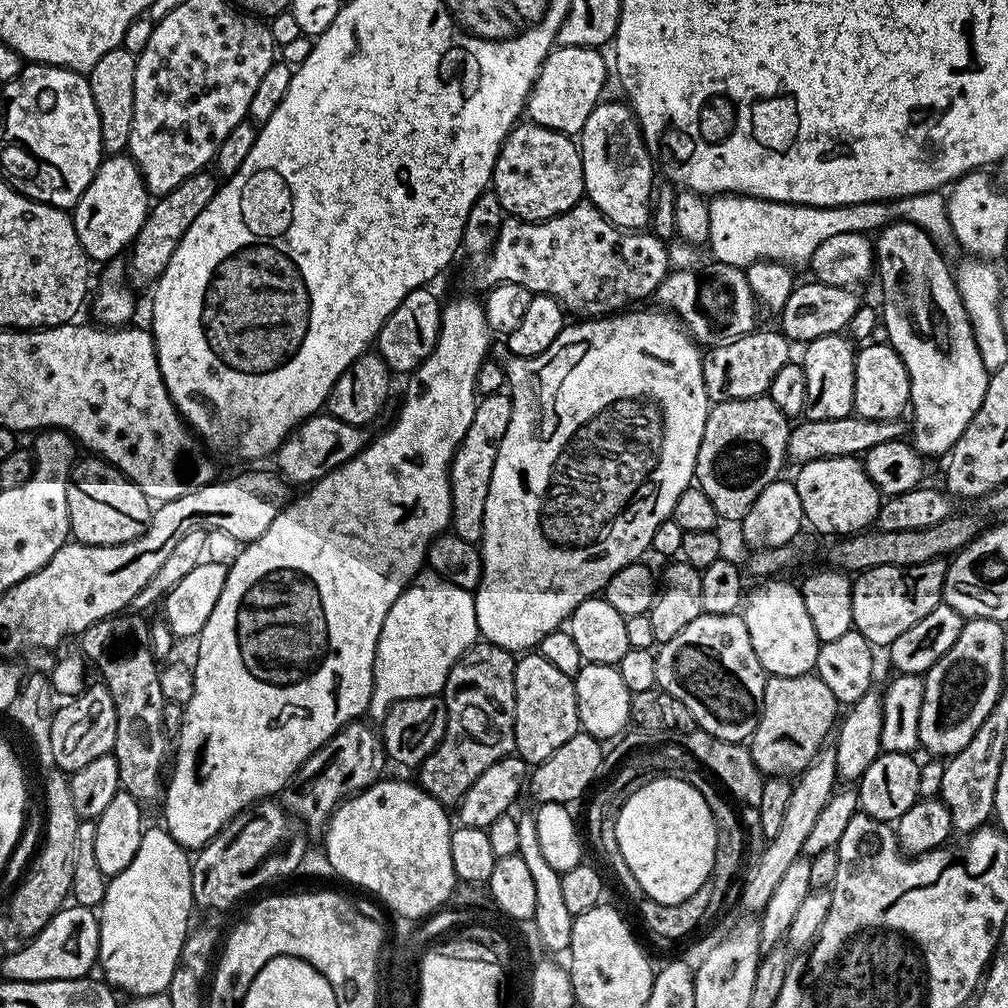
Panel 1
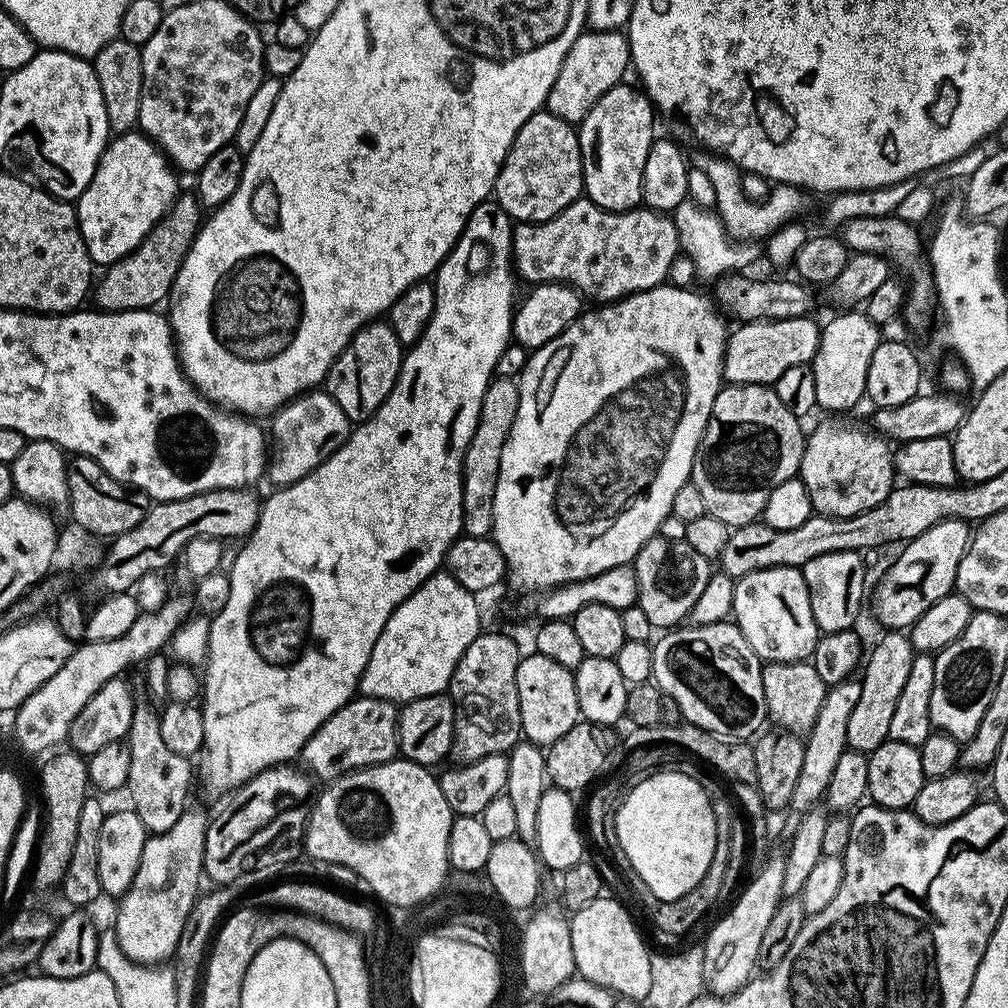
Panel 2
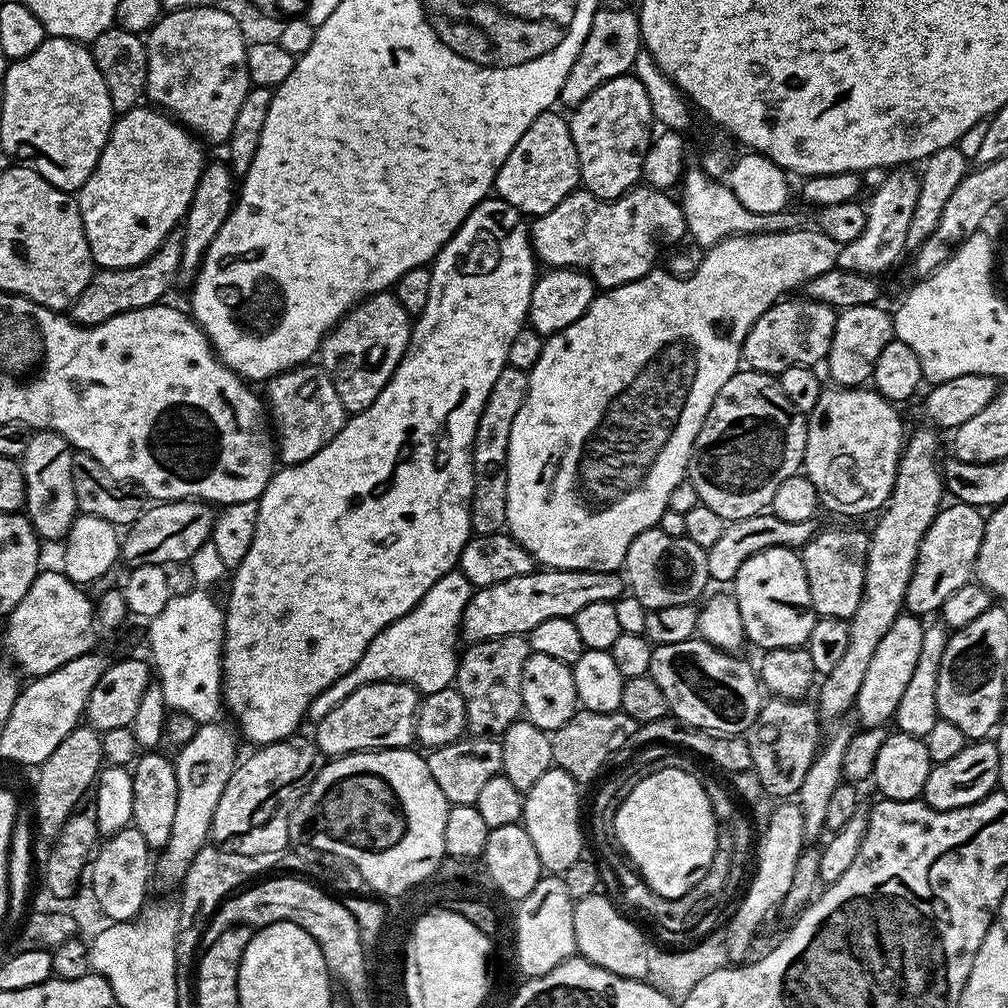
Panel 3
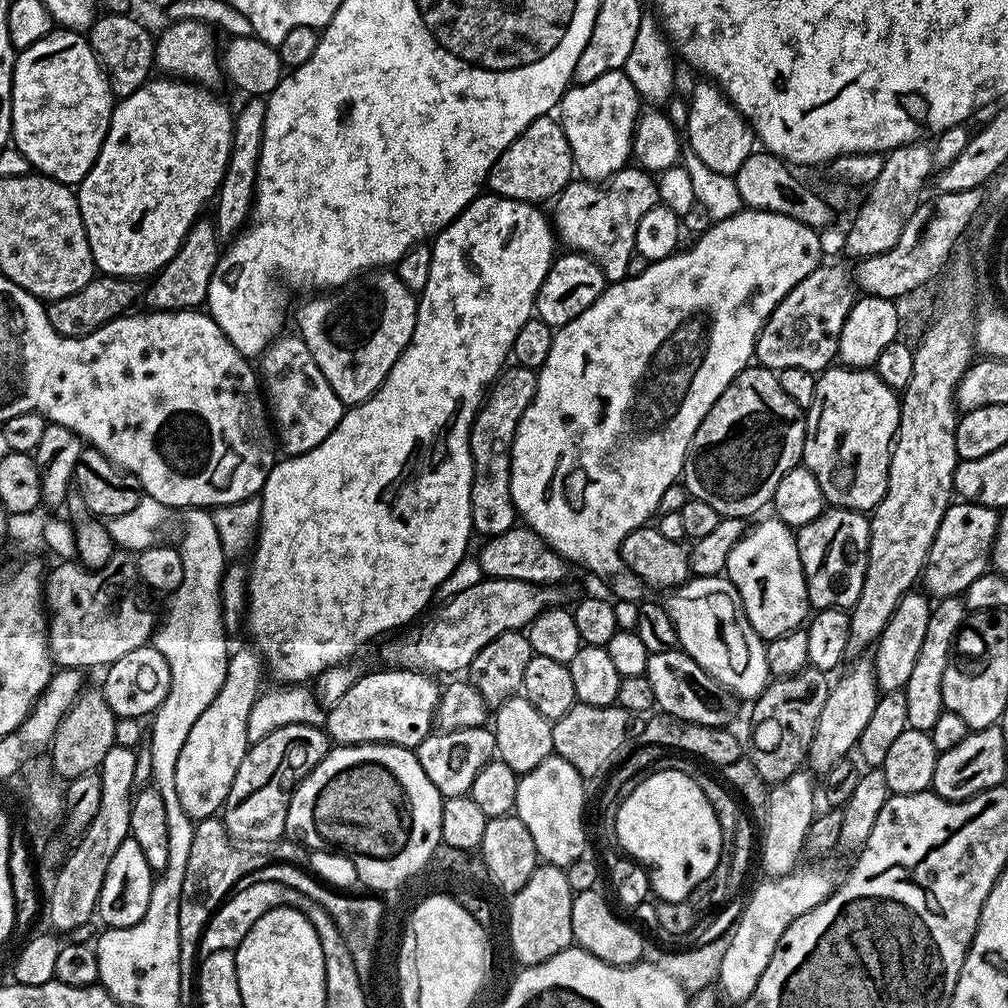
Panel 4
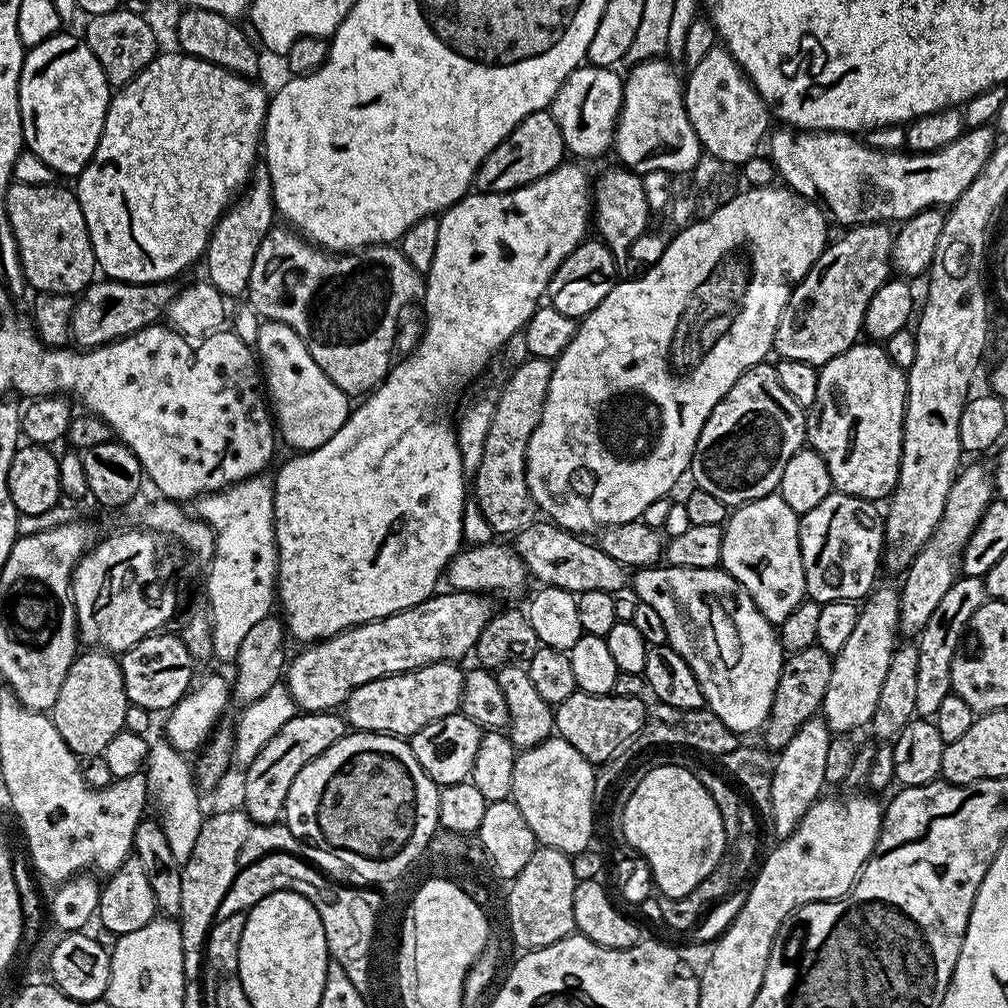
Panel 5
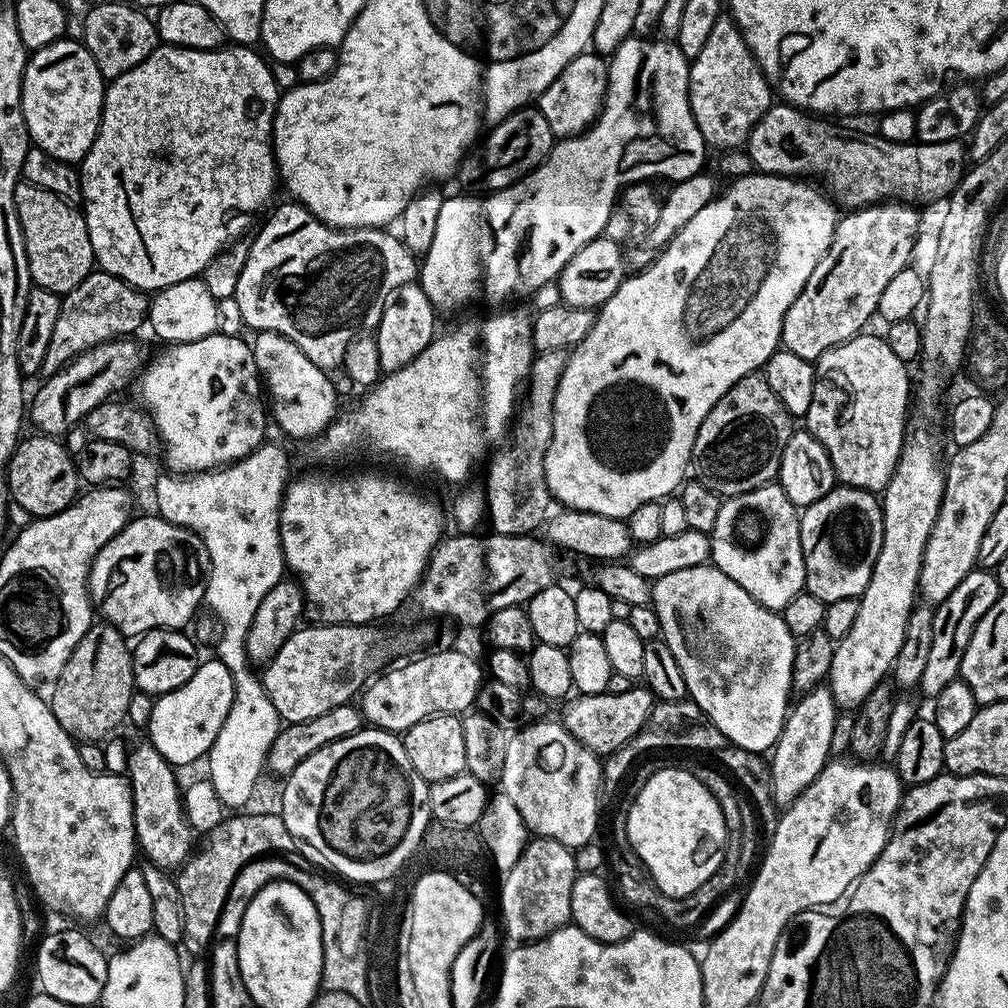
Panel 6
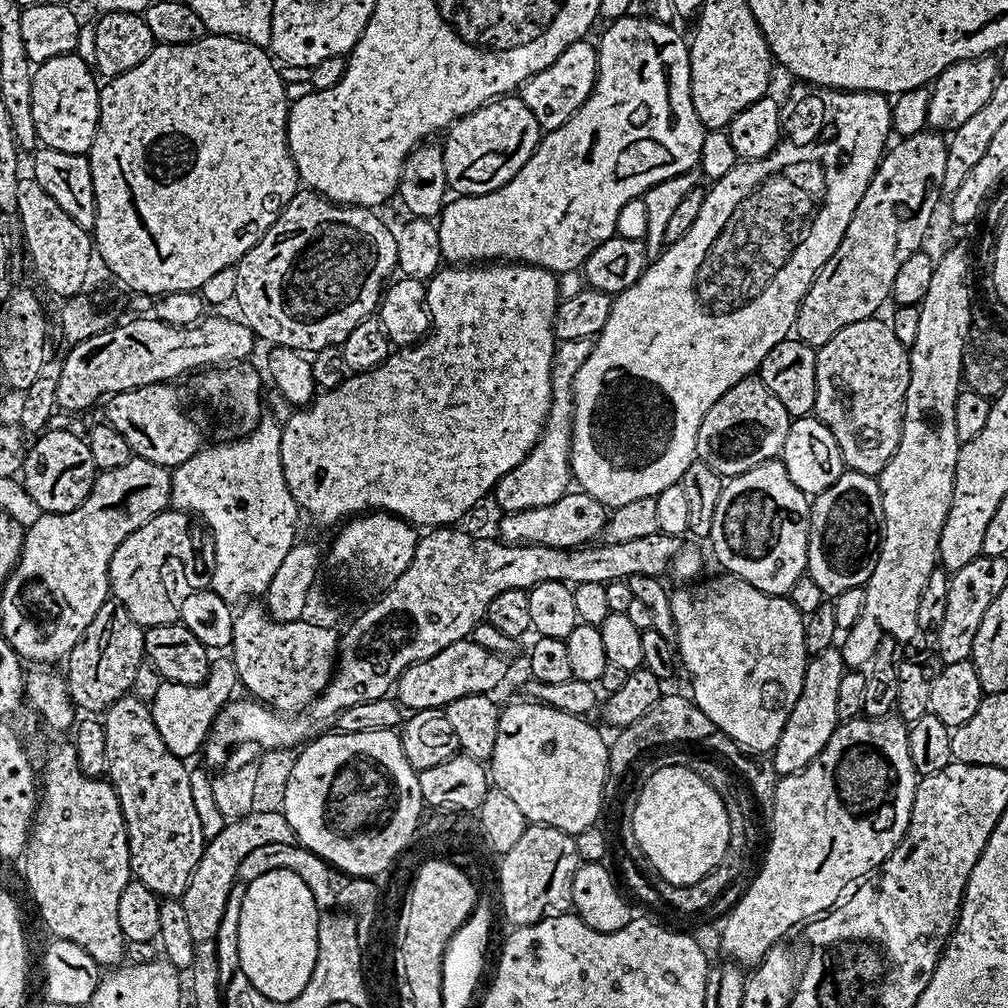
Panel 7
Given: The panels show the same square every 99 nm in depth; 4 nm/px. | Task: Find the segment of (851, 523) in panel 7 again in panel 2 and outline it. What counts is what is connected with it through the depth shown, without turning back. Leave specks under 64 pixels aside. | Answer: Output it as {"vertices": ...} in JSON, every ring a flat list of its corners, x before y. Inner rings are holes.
{"vertices":[[838,550,834,554,810,558,810,562,804,564,802,571,806,578,806,590,810,590,810,610,814,610,814,622,821,633,846,630,855,625,860,607,866,604,864,559,859,552]]}

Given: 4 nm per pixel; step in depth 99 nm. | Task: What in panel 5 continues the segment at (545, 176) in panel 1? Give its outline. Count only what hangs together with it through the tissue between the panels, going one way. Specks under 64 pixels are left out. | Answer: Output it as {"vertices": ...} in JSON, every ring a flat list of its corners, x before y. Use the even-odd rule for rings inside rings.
{"vertices":[[551,111,531,112,493,147,490,155,482,162,482,166,476,169,474,188,477,193,512,192,550,174,559,164,565,163,565,160,564,139]]}

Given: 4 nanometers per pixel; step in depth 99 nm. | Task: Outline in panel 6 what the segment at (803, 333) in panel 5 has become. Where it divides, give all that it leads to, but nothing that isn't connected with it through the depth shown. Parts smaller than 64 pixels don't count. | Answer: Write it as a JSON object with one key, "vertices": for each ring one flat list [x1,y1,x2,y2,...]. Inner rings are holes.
{"vertices":[[881,202,870,204,866,208,857,208,839,217,836,233,818,266,814,266,814,274,806,278,806,286,798,298,786,310,786,318,780,322,780,344,798,358,806,358,813,362,820,355,850,338,861,335,871,316,877,315,878,298,882,298,882,290,894,279,898,270,909,267,912,247,916,244,916,235,920,232,920,216,908,202]]}

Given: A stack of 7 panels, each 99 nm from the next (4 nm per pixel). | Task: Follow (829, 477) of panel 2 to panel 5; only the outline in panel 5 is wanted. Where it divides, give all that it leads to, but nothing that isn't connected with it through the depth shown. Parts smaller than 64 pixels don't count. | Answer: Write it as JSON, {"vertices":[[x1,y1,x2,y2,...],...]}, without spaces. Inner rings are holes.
{"vertices":[[857,342,850,350,838,354,838,358,830,358,830,362,819,365,816,377,818,394,806,416,806,440,826,462,833,489,873,502,891,497,900,473,904,407,908,393,905,369,894,366,879,343]]}

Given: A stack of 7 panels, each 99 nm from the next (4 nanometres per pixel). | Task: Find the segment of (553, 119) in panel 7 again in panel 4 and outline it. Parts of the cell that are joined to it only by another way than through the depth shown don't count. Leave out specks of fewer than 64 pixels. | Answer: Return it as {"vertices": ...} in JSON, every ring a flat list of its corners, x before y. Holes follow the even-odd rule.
{"vertices":[[623,70,602,74,594,82,576,84,559,97,558,119,570,142,575,171,583,179,607,182,618,170,629,167,636,122,642,115,640,104,642,100,634,90,634,82]]}

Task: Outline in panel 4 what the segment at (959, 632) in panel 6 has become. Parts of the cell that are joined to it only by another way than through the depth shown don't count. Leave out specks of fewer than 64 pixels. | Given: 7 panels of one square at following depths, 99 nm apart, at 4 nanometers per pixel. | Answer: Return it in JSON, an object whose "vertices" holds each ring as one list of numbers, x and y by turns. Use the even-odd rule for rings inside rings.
{"vertices":[[945,596,932,604,930,623,926,626,926,635,922,647,918,649,918,658,914,662,914,671,904,683,902,691,906,694,906,718,908,727,931,733,934,722,946,711,942,702,942,674,946,674,946,662,952,656,956,635,966,619,966,605,960,596]]}

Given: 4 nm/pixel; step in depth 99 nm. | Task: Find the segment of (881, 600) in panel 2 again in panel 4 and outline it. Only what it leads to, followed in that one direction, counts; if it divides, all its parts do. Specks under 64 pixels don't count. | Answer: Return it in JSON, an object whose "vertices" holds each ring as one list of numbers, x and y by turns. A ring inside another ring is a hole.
{"vertices":[[953,502,948,505,946,514,938,526,938,534,932,543,928,563,922,573,922,588,929,597,960,596,968,591,970,582,974,582,983,572,989,571,992,564,992,547,996,541,996,531,1000,525,1000,512,981,504]]}

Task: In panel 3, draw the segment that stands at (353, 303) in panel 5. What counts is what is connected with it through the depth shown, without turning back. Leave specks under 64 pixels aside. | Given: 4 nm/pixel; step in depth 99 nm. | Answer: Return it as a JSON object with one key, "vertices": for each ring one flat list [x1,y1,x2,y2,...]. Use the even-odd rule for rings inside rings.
{"vertices":[[388,290,373,291,371,296,349,307,335,321,334,327,325,335,324,343,319,345,318,357,323,371,334,382,334,390,338,390,345,413,355,414,366,410,374,398,382,394,386,382,390,382,412,342,413,323,413,317]]}

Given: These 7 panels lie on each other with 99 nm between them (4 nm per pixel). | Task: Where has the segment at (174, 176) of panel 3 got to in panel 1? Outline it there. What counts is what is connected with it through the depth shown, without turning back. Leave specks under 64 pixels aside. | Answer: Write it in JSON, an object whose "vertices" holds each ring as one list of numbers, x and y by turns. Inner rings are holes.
{"vertices":[[127,154,101,159,90,186,86,186,86,190,80,195,80,201,74,205,74,211,71,213,74,230,89,261,115,261,119,257,116,255,123,248,125,251,136,239,138,230,142,230,149,207,150,193,140,172,140,165]]}

